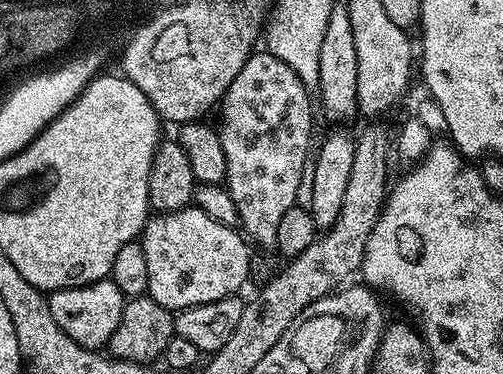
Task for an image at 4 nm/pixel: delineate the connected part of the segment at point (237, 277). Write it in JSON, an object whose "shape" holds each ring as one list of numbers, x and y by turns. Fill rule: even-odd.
{"shape":[[197,207,154,216,147,220,140,234,149,265,148,296,153,301,160,303,160,307,177,311,200,303,212,303,239,292,238,288,250,273,251,246,237,228,217,222]]}

